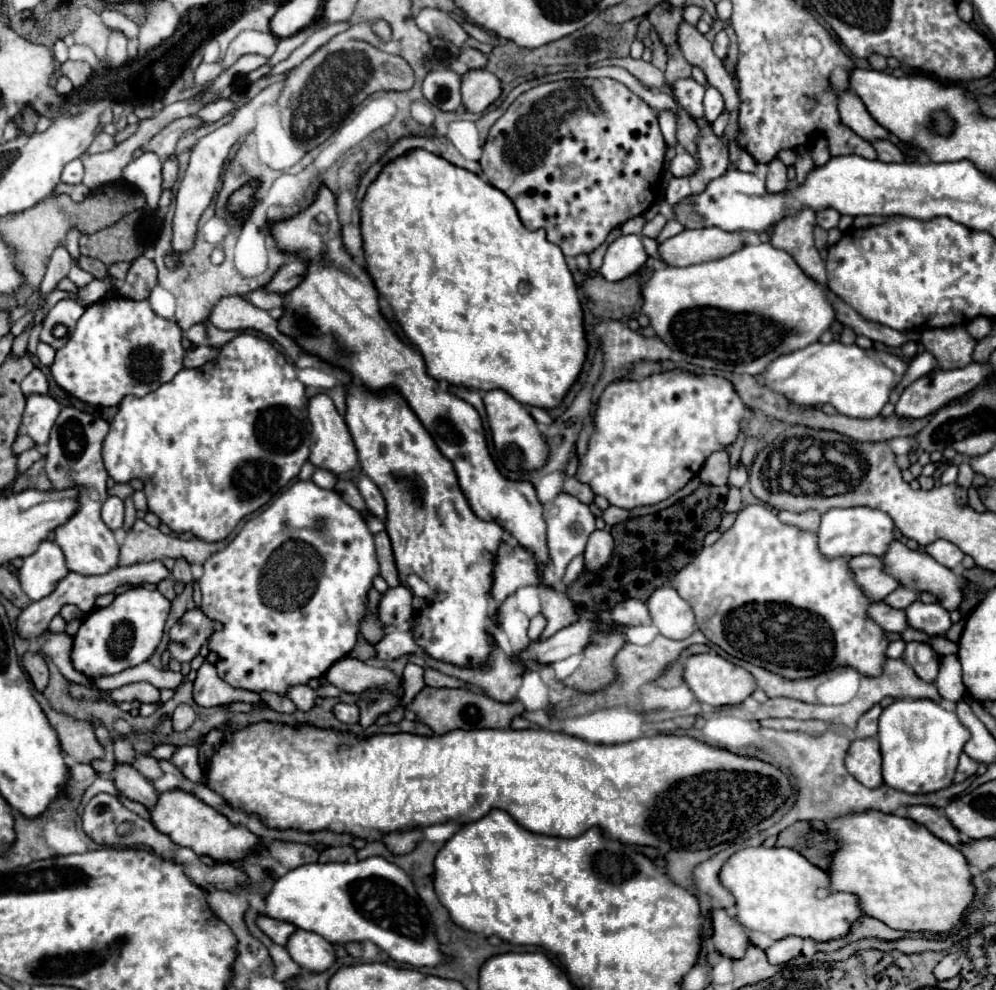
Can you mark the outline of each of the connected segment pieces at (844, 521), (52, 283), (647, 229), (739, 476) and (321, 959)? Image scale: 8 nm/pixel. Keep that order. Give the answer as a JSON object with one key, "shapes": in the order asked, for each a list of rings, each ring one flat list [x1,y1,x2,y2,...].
{"shapes":[[[849,507,849,509,829,509,821,515,819,527,819,549,825,557,855,557,855,555,885,555,891,541,895,541,895,523,891,517,879,509,871,507]],[[57,247,51,261,49,261,49,267,47,267,47,273,45,273,45,279,41,283,41,289,39,293,43,295,43,301,49,293,53,293,59,285,61,279,65,279,69,275,69,269,71,269,71,257,67,253,65,247]],[[657,215,655,219,651,219,651,221,643,227,643,235,655,239,655,237,661,233,661,229,665,227,665,223,667,223,667,219,665,219,663,215]],[[737,465,737,467,729,473,729,485,741,489,745,483,747,483,747,471,745,471,745,467]],[[299,929,291,939,287,941,287,951,293,957,293,961,311,971,311,973,323,973,335,963,335,947,319,937,317,933,309,933]]]}

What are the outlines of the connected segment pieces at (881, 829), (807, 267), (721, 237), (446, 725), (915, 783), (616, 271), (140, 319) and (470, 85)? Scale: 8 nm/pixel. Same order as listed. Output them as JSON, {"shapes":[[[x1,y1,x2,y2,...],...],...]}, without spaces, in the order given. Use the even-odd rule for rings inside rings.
{"shapes":[[[879,811,855,813,849,817,839,817,835,821,829,821,827,833,835,835,839,843,839,851,833,855,831,861,831,871,829,871,831,887,823,891,823,895,833,891,855,893,859,897,863,913,883,921,891,929,933,933,945,937,953,927,959,925,965,909,973,903,977,895,975,883,969,873,969,863,963,857,963,853,957,847,947,845,945,841,939,841,939,837,935,837,929,829,923,829,923,825,911,819,885,815]],[[803,207,799,213,787,215,775,225,771,245,787,251,809,277,825,285,825,263,813,245,813,227,815,211]],[[711,227,711,229,685,229,683,233,661,243,659,253,667,265,687,267,695,263,721,259,741,247,743,243,739,233,727,233,717,227]],[[425,687,421,693,411,701,409,709,413,711,419,721,429,725,435,735,445,735,455,729,509,729,511,719,521,715,525,709,519,701,507,703,507,705,497,705,499,701,491,701,487,695,473,693,467,689,433,689],[495,703,495,705,491,705]],[[899,699,893,705,883,709,883,713,879,717,879,735,877,737,881,743,881,755,883,755,883,781,903,793,923,795,923,793,941,791,953,783,957,761,963,751,963,745,969,739,969,731,959,723,959,719,953,711,941,707,935,701]],[[621,235,617,237,603,257,603,265,599,275,607,281,621,281,635,271,639,271,647,261,647,253,643,249,639,235]],[[109,297,85,307,83,317,77,323,75,333,63,349,57,351,51,365,51,375,55,383,67,391,71,397,93,405,93,407,115,407,127,395,145,397,159,389,159,385,171,381,183,369,185,349,181,345,181,329,175,321,163,319,153,313,147,299,131,301,127,297]],[[473,69,463,75,463,105,471,113,483,113,501,97,501,81,487,69]]]}

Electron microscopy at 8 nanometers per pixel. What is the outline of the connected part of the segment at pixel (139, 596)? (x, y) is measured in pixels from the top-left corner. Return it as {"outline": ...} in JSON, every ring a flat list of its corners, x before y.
{"outline":[[137,587,137,589,129,589,121,595,117,595,115,601,109,607,93,609,83,619,79,631,73,639,71,661,73,661,75,669,85,673,91,679,97,679,97,677,103,677,103,675,117,675,117,673,121,673,129,667,145,663,153,655,155,647,159,645,159,641,163,637,163,627,165,627,165,621,167,621,167,615,169,615,169,607,171,607,171,603,159,591,147,591,143,587]]}

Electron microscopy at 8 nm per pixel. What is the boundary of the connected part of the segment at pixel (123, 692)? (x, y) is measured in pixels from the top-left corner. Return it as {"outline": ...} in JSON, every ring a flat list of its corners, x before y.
{"outline":[[131,683,131,685,125,685,121,689,115,689,115,691,109,691,111,697,117,701,117,703,123,703,123,701,139,701,139,703,159,703,159,689,153,687,151,683]]}

